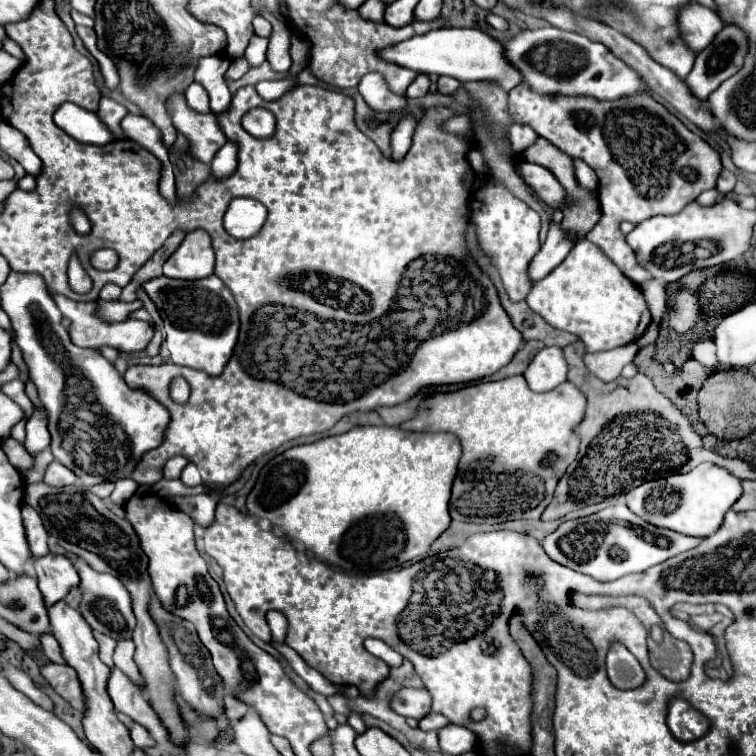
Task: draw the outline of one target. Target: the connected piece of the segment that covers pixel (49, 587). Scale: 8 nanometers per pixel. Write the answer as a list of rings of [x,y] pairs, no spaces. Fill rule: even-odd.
[[[48,554],[48,556],[36,558],[34,570],[38,576],[38,588],[44,596],[46,608],[60,602],[80,582],[76,568],[66,556]]]

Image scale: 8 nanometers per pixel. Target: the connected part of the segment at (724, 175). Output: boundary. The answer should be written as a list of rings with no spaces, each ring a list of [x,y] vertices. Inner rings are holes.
[[[722,170],[720,176],[718,176],[718,182],[716,182],[716,190],[722,192],[722,194],[728,194],[734,188],[734,184],[736,184],[736,174]]]

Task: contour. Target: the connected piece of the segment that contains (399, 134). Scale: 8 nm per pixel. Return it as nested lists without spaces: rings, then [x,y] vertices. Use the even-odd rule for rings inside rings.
[[[410,116],[402,118],[402,122],[392,130],[392,158],[394,160],[404,158],[404,154],[410,150],[414,130],[416,130],[416,120]]]

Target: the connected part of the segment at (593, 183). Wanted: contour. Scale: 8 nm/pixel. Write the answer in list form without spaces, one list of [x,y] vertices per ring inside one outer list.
[[[574,160],[574,176],[576,176],[576,184],[580,188],[594,190],[598,186],[598,178],[596,178],[594,170],[584,160]]]

